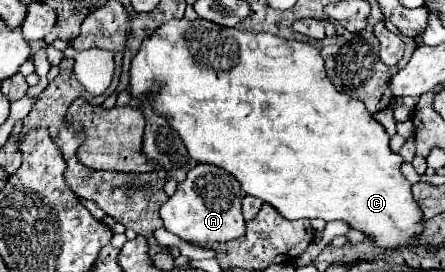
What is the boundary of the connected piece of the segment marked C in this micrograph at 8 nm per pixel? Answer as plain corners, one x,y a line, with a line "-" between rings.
177,19
167,21
165,25
159,25
149,37
143,39
137,55
131,59
129,65
129,91
133,101
137,103
151,103
151,109
157,115
167,117
169,125
173,131
179,133
183,145
189,151
189,157
193,157
197,163
209,163
215,167
221,167
229,171
241,185
243,191
273,205
285,219
323,219
323,221
345,221
351,223
353,229
363,231
367,237
375,241
375,245
383,249
395,249
399,245
407,245
417,233
421,233
421,221
423,213
419,205
413,201
411,195
411,183
401,175
401,155
391,153
389,149
389,135
385,133
383,125
379,125
371,113
367,113
365,105
361,101
355,101
335,89
335,85
329,81
325,75
323,67
323,57
319,49
311,43
305,41
295,41
295,39
281,39
271,33
243,33
237,29
221,27
213,21
205,19

